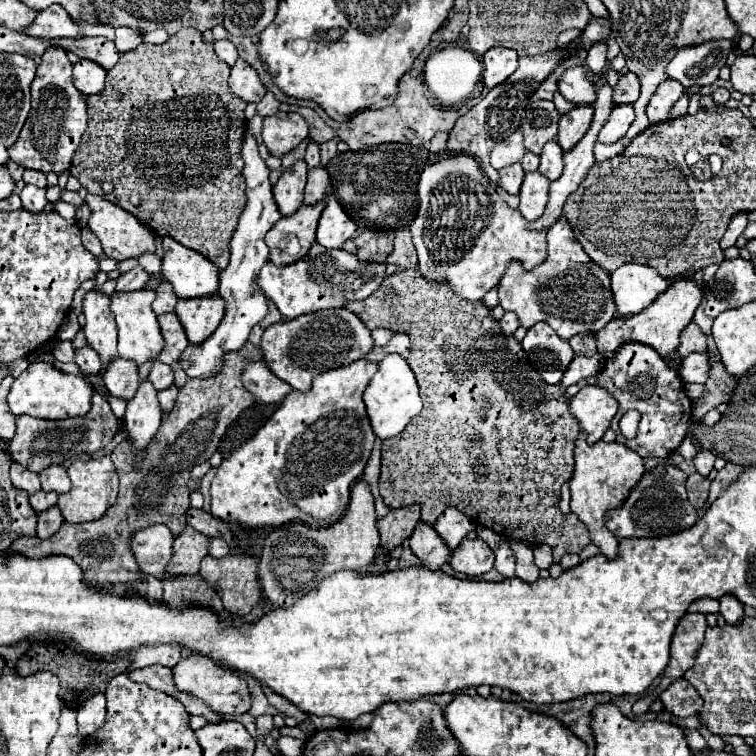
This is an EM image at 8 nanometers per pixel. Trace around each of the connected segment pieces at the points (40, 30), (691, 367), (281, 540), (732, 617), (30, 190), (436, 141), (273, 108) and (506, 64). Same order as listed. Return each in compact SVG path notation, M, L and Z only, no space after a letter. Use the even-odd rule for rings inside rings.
M49 6L37 14L33 20L33 26L29 30L23 30L23 34L33 38L77 38L77 24L69 18L69 14L63 10L63 6Z
M689 354L687 358L681 360L679 376L685 384L687 382L703 384L707 380L707 370L709 370L709 354Z
M359 478L351 488L351 500L345 516L335 524L325 530L317 530L303 522L291 522L269 532L259 560L263 592L273 606L291 606L297 598L313 590L321 578L339 570L361 570L369 566L377 548L379 532L375 526L375 500L369 486L365 486L365 480Z
M725 594L719 602L721 602L721 616L725 618L727 624L737 624L743 618L743 604L737 602L735 596Z
M25 184L25 188L21 190L21 202L23 202L23 208L29 210L29 212L41 212L47 204L47 198L45 198L45 188L37 188L33 184Z
M437 132L431 142L426 144L426 148L433 153L441 152L445 148L445 142L447 142L447 132Z
M267 92L267 94L263 96L263 100L257 104L257 112L259 112L261 116L273 116L277 110L279 110L279 100L277 100L271 92Z
M489 48L483 54L483 82L487 88L495 88L509 74L517 70L517 52L509 48Z

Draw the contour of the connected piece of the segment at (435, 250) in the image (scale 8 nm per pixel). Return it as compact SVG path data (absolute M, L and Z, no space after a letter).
M601 86L597 90L597 102L593 106L595 114L591 128L583 140L575 144L575 148L563 154L563 174L559 180L551 182L547 210L535 222L527 222L519 210L509 208L507 202L501 200L497 194L497 184L493 184L483 174L477 160L471 156L459 154L455 158L445 158L427 166L421 172L417 188L419 210L409 224L419 254L417 268L427 278L427 282L449 284L451 290L455 290L455 294L463 300L481 300L485 292L497 286L509 260L523 262L525 270L541 264L547 258L547 228L563 214L567 196L579 188L589 168L595 164L593 144L597 142L597 134L605 126L615 106L613 86Z

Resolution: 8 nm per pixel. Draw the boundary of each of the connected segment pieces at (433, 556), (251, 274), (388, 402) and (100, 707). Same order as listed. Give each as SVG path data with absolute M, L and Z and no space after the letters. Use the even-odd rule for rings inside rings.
M419 522L415 526L409 546L419 556L419 560L429 566L429 570L439 570L451 556L449 546L445 546L443 538L427 522Z
M245 130L243 140L243 176L247 180L247 206L239 218L239 226L231 238L231 260L225 270L221 270L221 282L219 282L219 294L227 302L225 316L219 324L219 328L199 346L191 344L181 354L179 364L187 372L189 378L207 378L221 370L221 356L229 350L239 350L255 324L259 324L267 316L267 298L257 290L257 274L261 266L269 260L269 248L265 244L265 234L271 230L271 226L281 218L281 212L273 200L271 194L271 182L269 182L269 168L265 160L259 156L257 140L251 134L251 130Z
M387 354L387 358L379 364L377 374L371 378L363 394L363 400L367 406L367 414L369 414L373 432L377 438L383 438L383 440L403 432L403 428L411 422L411 418L415 418L423 408L415 374L409 368L407 360L399 354Z
M95 694L93 698L85 700L77 710L77 724L79 734L89 736L91 732L101 728L105 722L105 694Z

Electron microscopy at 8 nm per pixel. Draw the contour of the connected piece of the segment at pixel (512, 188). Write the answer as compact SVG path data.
M511 164L509 168L503 168L499 170L499 186L509 192L509 194L519 194L519 188L521 188L521 182L523 182L523 168L521 164Z

